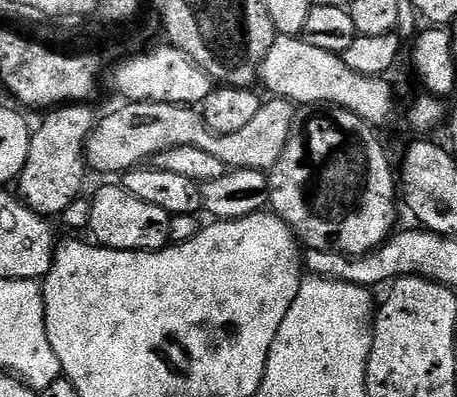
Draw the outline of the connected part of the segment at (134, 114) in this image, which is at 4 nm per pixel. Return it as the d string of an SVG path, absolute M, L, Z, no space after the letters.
M284 97L264 100L257 116L243 130L233 131L233 135L214 133L205 123L202 112L195 107L152 101L132 101L120 106L120 109L113 110L108 117L98 118L96 127L87 140L85 156L88 166L94 172L96 169L99 173L122 175L173 147L201 147L201 151L217 155L217 159L221 159L228 170L270 171L277 159L281 159L281 151L285 151L285 143L289 143L291 129L297 120L296 106Z

